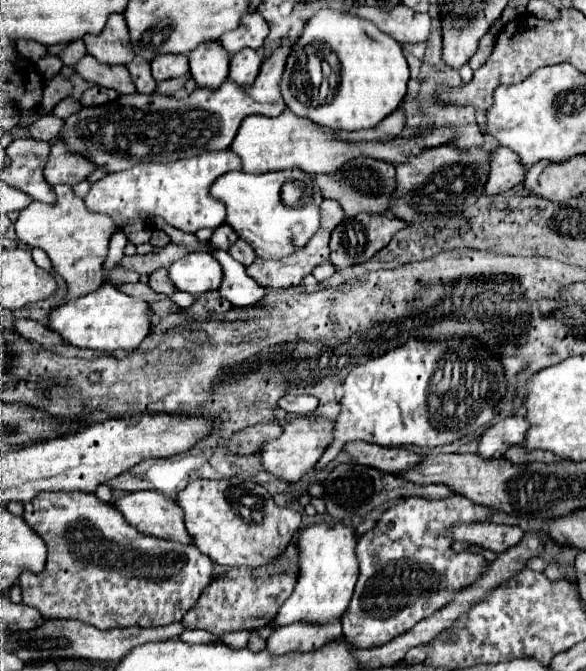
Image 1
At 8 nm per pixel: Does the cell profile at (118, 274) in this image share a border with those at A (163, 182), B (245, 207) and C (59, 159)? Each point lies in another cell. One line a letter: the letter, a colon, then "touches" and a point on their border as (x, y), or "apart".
A: touches (100, 212)
B: apart
C: touches (63, 183)

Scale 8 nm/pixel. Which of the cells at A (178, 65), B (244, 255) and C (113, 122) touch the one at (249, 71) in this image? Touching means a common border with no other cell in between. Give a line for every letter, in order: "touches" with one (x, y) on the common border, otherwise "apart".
A: apart
B: apart
C: touches (253, 81)

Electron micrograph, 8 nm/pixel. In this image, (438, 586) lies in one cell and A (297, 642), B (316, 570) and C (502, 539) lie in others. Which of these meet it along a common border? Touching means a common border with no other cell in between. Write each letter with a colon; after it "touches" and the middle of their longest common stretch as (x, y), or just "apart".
A: touches (341, 626)
B: touches (356, 578)
C: touches (465, 523)

